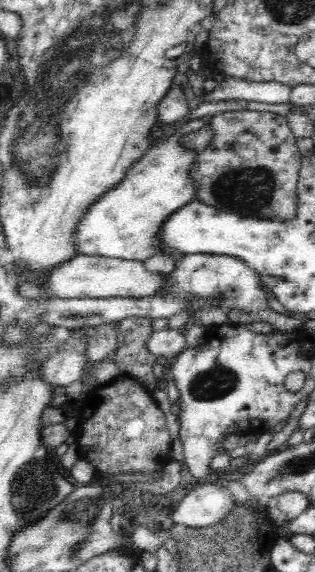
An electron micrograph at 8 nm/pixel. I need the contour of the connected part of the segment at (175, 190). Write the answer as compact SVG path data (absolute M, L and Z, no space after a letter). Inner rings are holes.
M172 134L155 142L143 157L121 179L121 183L115 183L87 207L83 217L77 223L75 231L75 252L90 256L103 256L104 258L117 258L124 260L145 261L152 255L161 252L161 228L163 221L171 215L175 209L187 205L191 199L197 198L197 184L189 176L189 167L195 161L197 151L187 148L183 144L183 138Z

